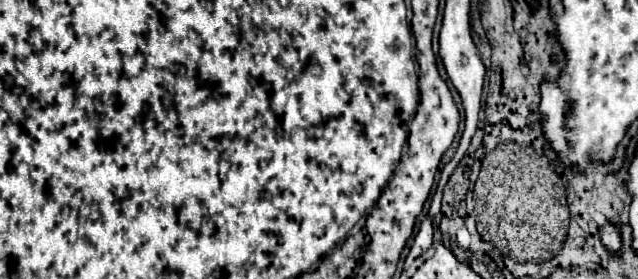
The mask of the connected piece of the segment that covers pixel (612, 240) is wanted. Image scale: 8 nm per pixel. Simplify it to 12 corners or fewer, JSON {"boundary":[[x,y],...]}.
{"boundary":[[613,224],[601,226],[601,242],[609,252],[621,248],[619,230]]}

